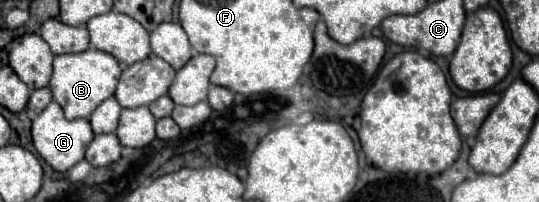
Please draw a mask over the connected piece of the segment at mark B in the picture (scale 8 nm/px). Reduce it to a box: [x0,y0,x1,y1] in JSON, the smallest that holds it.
[49,49,121,121]

